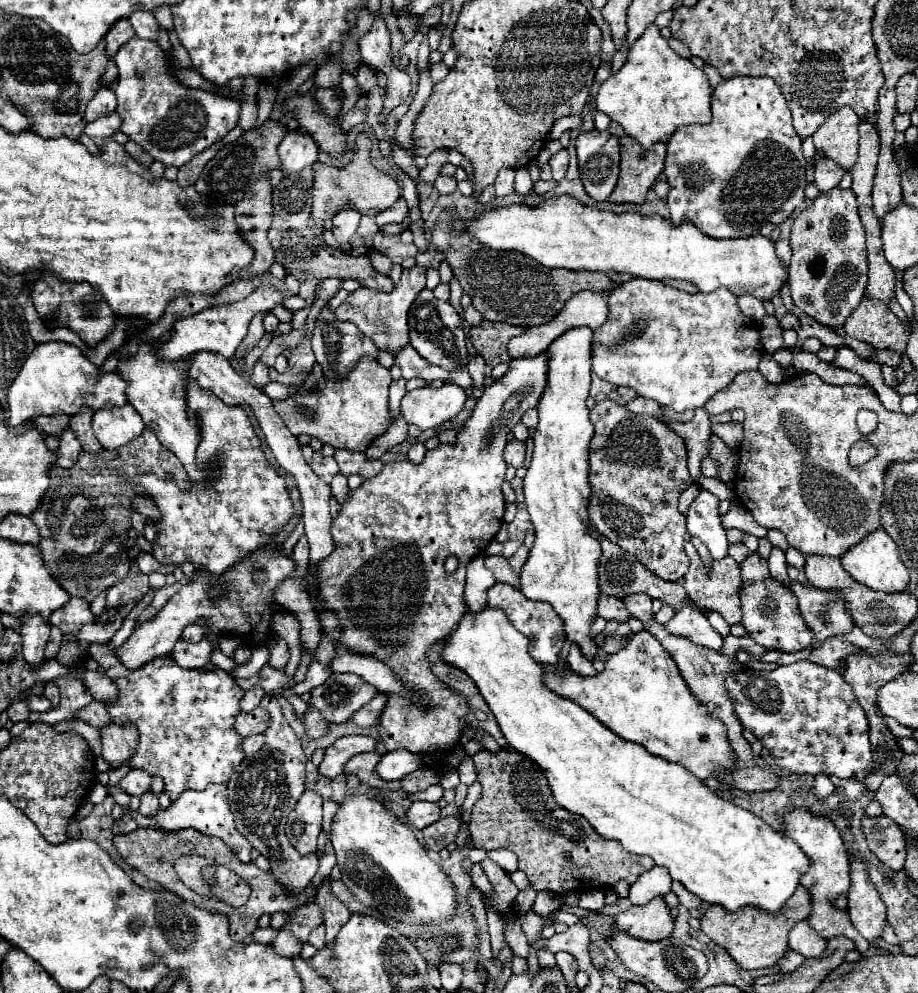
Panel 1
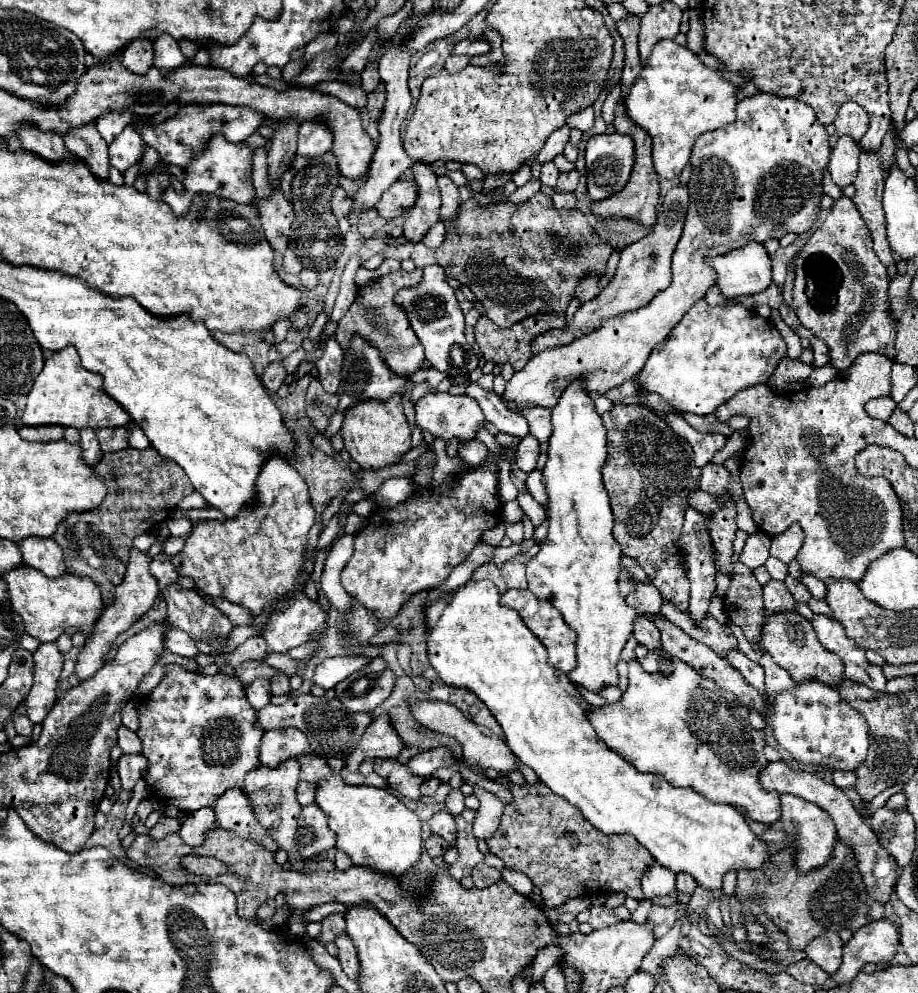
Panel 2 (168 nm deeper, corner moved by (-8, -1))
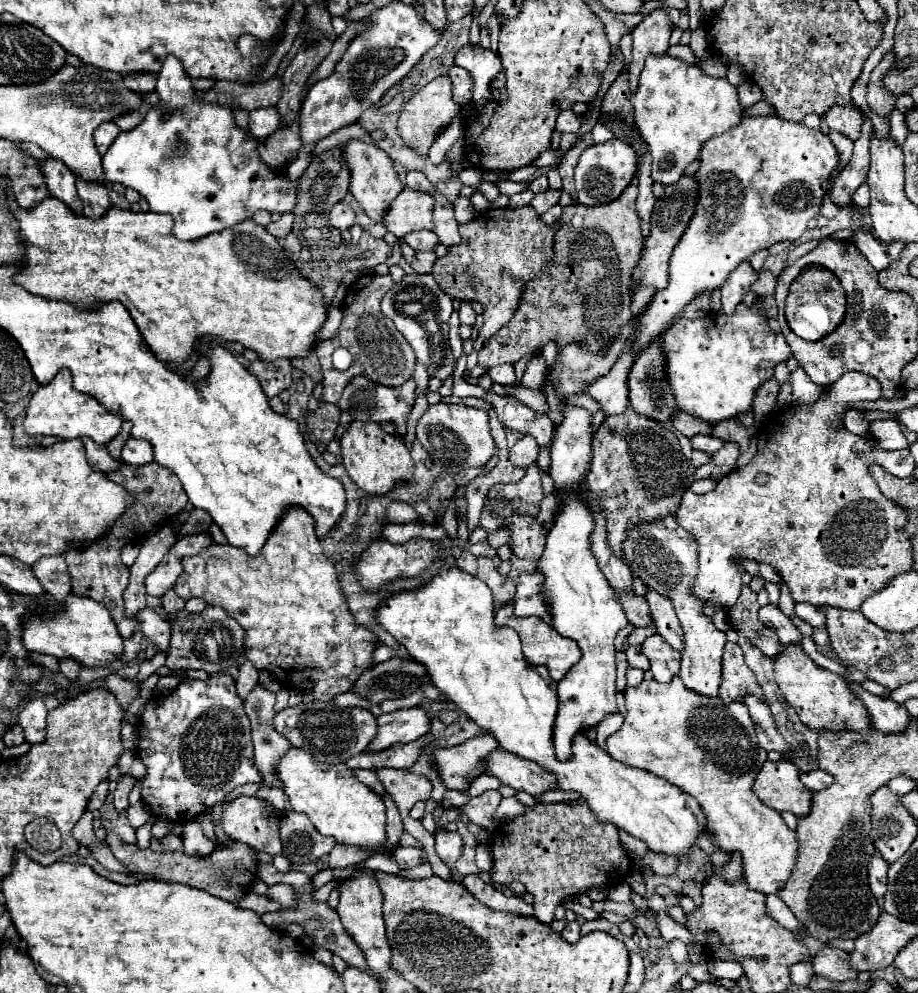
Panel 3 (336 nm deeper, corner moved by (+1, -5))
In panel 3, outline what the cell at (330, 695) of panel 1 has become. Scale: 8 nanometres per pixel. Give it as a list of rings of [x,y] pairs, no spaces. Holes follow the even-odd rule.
[[[390,658],[386,662],[374,664],[364,670],[352,686],[352,694],[368,700],[370,704],[380,704],[388,698],[410,696],[426,680],[426,670],[420,662],[412,658]]]

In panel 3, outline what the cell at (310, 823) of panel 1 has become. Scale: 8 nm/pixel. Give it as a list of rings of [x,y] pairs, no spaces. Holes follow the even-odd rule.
[[[288,812],[280,822],[280,838],[282,838],[282,854],[296,866],[310,864],[336,846],[334,838],[322,836],[310,822],[306,814]]]

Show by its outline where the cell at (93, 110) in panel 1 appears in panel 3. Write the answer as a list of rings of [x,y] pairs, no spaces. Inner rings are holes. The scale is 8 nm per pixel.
[[[104,122],[104,126],[98,126],[96,134],[94,134],[94,142],[96,142],[96,150],[100,154],[104,154],[108,150],[108,146],[116,140],[116,136],[120,134],[120,128],[114,122]]]

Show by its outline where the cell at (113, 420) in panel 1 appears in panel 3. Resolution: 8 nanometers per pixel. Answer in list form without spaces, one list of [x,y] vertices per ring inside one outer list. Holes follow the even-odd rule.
[[[130,438],[122,448],[122,460],[126,464],[134,464],[134,466],[148,464],[154,460],[152,458],[152,446],[148,446],[148,442],[140,442],[136,438]]]

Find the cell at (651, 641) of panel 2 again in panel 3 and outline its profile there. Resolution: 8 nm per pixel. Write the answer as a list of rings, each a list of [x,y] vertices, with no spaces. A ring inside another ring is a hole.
[[[660,634],[642,642],[642,654],[650,660],[654,680],[644,680],[636,688],[626,686],[624,724],[606,738],[606,752],[614,760],[648,770],[694,796],[708,818],[708,832],[716,834],[720,850],[742,852],[748,888],[776,894],[796,864],[796,838],[782,816],[764,806],[752,790],[758,766],[766,762],[766,750],[756,742],[748,708],[742,702],[724,704],[720,698],[704,698],[704,694],[688,690],[674,676],[680,670],[680,652],[672,650]]]

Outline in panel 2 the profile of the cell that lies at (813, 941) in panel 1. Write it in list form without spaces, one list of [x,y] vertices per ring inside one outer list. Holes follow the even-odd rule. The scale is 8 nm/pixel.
[[[823,932],[805,948],[807,958],[821,966],[827,974],[835,974],[843,958],[843,942],[837,932]]]

